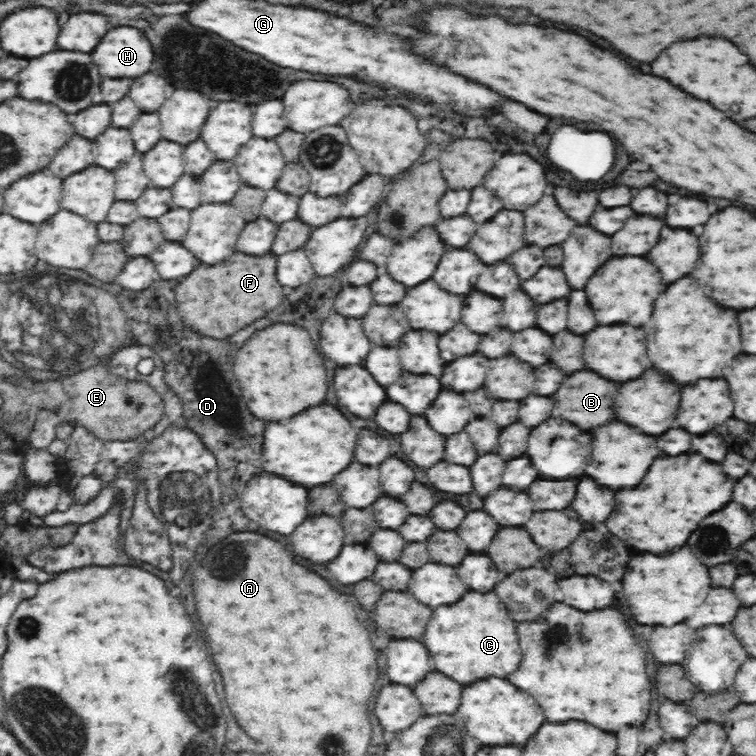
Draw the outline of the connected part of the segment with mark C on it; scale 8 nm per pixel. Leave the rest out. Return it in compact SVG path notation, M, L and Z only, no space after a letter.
M466 592L456 604L436 608L426 626L422 642L428 648L436 670L458 684L472 684L490 676L506 678L520 664L516 624L510 620L506 606L502 606L494 592Z

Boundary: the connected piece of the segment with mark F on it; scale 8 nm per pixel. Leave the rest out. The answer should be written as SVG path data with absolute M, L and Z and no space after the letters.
M234 252L226 262L216 266L200 264L196 266L178 286L178 310L182 322L194 332L200 332L210 338L226 338L238 332L240 328L262 318L268 310L276 308L282 302L282 286L276 276L274 256L246 256Z

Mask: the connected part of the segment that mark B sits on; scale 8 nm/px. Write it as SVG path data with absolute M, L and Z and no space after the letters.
M574 372L562 382L562 388L552 396L554 398L554 408L556 416L574 422L580 428L592 428L600 426L604 422L614 420L614 410L612 410L612 396L618 392L620 384L614 384L594 372Z

